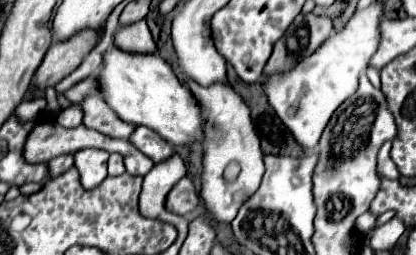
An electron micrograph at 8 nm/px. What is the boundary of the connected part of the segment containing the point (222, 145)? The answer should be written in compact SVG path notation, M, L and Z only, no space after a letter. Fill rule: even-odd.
M189 81L189 89L201 103L207 115L207 125L205 125L205 157L203 157L203 189L201 189L201 199L205 203L205 209L217 219L231 223L239 211L239 207L257 191L261 185L263 173L265 173L265 161L263 161L263 151L259 147L257 133L253 131L253 123L249 119L249 107L241 101L241 97L229 87L215 83L211 87L201 87L193 81ZM229 163L239 165L239 173L235 181L225 181L223 173Z

